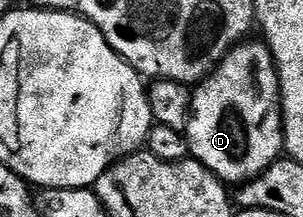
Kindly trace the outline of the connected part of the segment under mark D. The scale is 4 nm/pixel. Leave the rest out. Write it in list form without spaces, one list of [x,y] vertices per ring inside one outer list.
[[[241,41],[229,51],[227,57],[221,63],[217,63],[216,68],[212,70],[212,74],[207,76],[192,91],[192,112],[188,115],[188,126],[186,128],[186,138],[188,141],[188,150],[191,158],[197,159],[202,165],[206,165],[206,169],[210,169],[219,177],[221,183],[225,185],[239,185],[248,182],[249,179],[260,175],[270,164],[276,162],[285,154],[284,149],[284,112],[280,110],[280,78],[276,75],[276,63],[272,60],[272,54],[267,43],[257,41],[257,43],[248,43],[249,41]]]

